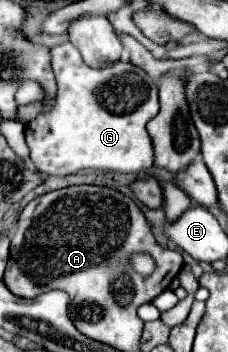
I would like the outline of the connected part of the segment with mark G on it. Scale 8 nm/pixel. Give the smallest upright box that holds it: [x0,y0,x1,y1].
[25,43,159,175]

